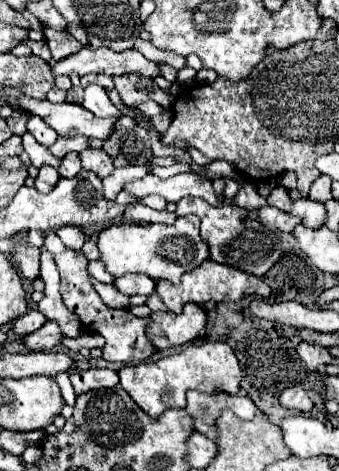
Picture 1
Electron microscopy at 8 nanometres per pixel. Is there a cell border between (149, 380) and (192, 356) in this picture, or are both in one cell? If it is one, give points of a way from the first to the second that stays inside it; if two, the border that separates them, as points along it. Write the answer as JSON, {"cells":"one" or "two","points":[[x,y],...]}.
{"cells":"one","points":[[162,387],[186,374]]}

